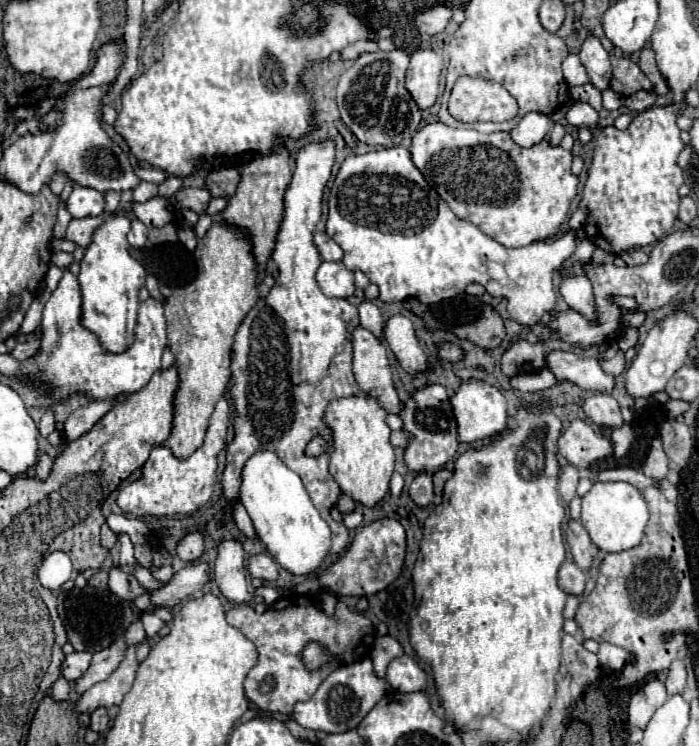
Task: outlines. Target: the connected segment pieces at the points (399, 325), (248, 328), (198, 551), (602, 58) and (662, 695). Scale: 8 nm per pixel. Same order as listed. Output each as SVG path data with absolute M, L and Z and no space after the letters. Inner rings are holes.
M404 315L390 317L386 323L386 329L384 329L384 337L386 337L392 353L400 361L400 365L410 375L422 373L428 367L428 357L422 351L408 317L404 317Z
M334 141L308 145L296 155L294 177L284 197L286 211L272 253L272 259L278 265L278 279L268 297L246 315L232 347L234 385L230 387L230 393L236 405L236 419L234 443L230 443L226 449L222 489L224 497L230 503L236 503L244 463L256 451L274 451L292 471L300 475L312 503L320 511L322 519L330 525L330 553L340 553L348 545L348 529L336 523L330 515L332 507L342 495L342 489L334 479L330 481L328 461L332 453L332 433L324 425L322 415L332 399L358 395L360 391L352 373L350 345L350 333L360 325L360 319L356 305L346 299L326 297L316 285L314 277L322 259L318 257L312 235L322 217L322 195L326 181L330 179L332 165ZM314 437L322 437L328 443L326 453L320 457L308 457L304 453L306 445Z
M200 531L186 533L176 545L176 555L184 563L198 561L202 557L202 553L204 553L204 537Z
M590 35L584 41L584 45L580 49L580 61L586 67L590 83L596 89L604 91L612 79L612 65L608 59L608 51L600 45L600 41L594 35Z
M652 679L652 681L644 683L630 699L630 705L628 705L630 725L634 725L638 729L646 729L654 711L658 707L662 707L666 701L668 701L668 693L660 679Z

